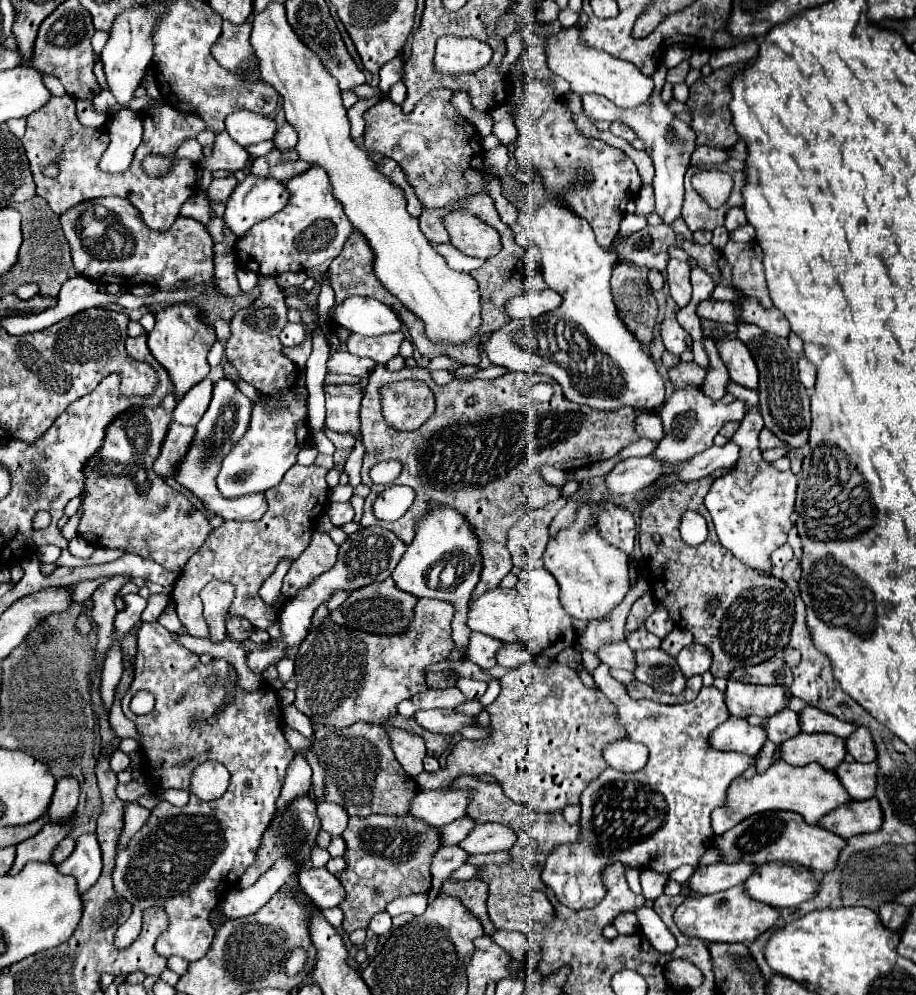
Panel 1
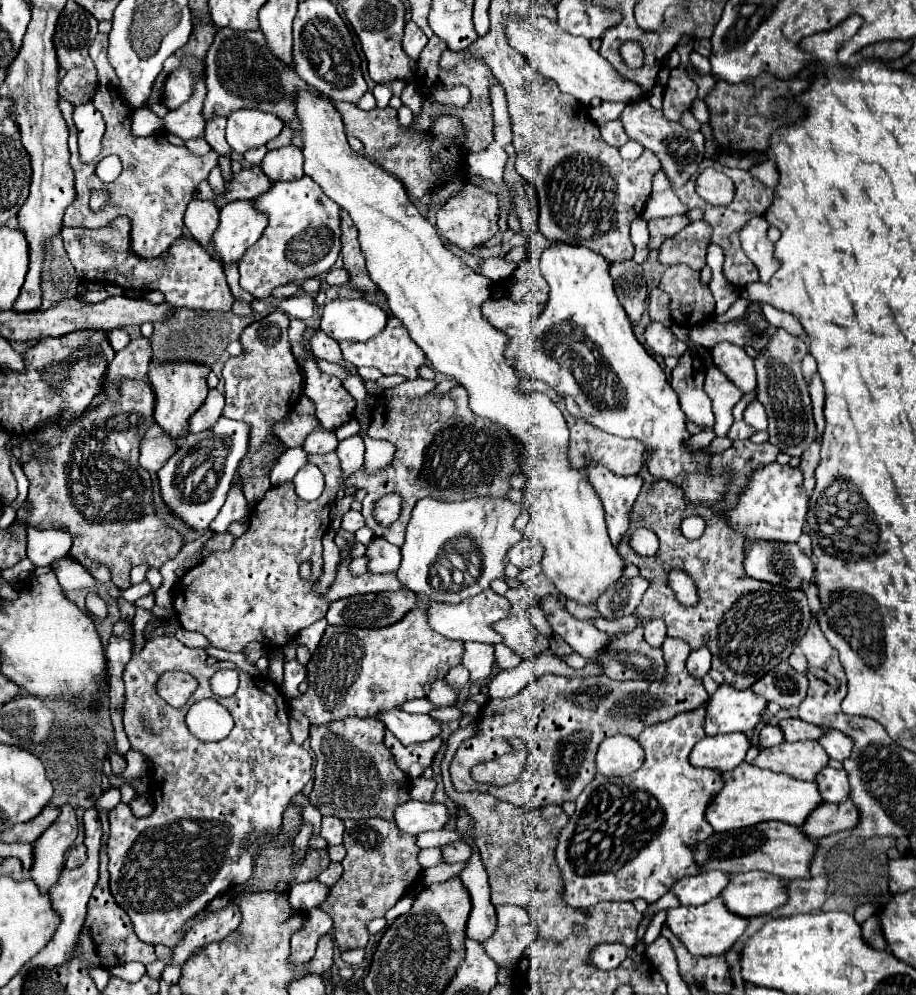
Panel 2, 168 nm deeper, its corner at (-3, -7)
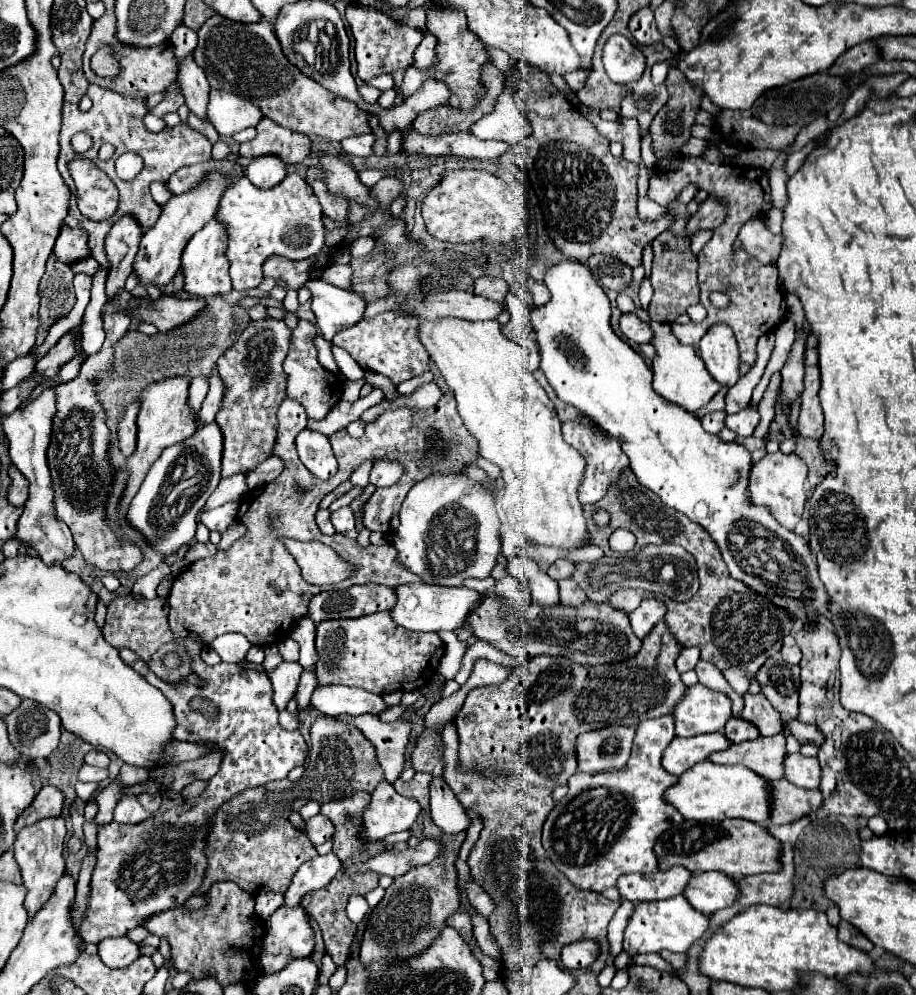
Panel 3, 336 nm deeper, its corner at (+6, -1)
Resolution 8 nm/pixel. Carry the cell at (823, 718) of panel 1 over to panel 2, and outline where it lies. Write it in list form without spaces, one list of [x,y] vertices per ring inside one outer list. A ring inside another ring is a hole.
[[[788,718],[788,720],[778,720],[778,728],[784,734],[786,742],[798,742],[798,740],[818,740],[820,734],[824,734],[822,728],[802,722],[800,718]]]

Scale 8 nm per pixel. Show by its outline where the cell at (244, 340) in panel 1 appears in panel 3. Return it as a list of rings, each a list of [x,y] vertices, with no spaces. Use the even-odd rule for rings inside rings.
[[[255,320],[245,326],[235,344],[217,360],[217,370],[225,384],[223,404],[215,418],[225,438],[223,478],[239,472],[247,474],[273,454],[277,436],[277,410],[287,398],[283,360],[289,350],[289,336],[291,330],[283,320]]]

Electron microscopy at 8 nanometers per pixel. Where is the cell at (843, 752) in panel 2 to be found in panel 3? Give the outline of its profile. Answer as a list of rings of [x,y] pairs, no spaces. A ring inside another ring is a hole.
[[[789,720],[789,722],[785,722],[785,730],[789,730],[801,744],[821,746],[821,742],[825,742],[825,736],[821,736],[821,730],[813,724],[803,724],[799,720]]]

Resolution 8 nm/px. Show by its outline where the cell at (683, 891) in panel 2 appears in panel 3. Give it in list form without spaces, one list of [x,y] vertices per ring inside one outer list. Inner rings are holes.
[[[673,866],[655,874],[627,874],[621,876],[617,888],[625,900],[667,900],[683,894],[693,874],[687,868]]]

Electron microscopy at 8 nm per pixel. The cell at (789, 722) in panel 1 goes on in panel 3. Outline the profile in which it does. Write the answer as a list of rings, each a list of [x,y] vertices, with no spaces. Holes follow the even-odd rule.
[[[731,718],[731,720],[725,724],[725,736],[727,736],[731,742],[745,742],[745,740],[755,740],[755,738],[759,738],[761,734],[759,734],[757,728],[753,728],[753,724],[749,724],[747,720]]]

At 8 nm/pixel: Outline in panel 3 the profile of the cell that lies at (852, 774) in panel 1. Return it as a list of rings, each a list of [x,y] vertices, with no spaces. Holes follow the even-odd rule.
[[[789,754],[785,760],[785,780],[793,782],[801,788],[819,788],[821,784],[821,766],[817,758],[807,758],[797,754]]]

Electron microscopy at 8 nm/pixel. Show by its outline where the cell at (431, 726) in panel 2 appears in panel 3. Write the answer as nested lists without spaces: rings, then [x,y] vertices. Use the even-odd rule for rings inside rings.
[[[349,686],[315,688],[315,692],[311,696],[311,704],[325,716],[339,716],[339,714],[381,716],[381,712],[387,710],[387,706],[379,694],[371,694],[367,690],[349,688]]]

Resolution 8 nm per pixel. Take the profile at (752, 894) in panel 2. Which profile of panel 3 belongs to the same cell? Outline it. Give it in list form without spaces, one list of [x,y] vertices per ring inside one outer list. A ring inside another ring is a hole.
[[[697,872],[685,888],[685,896],[693,908],[713,914],[735,904],[737,882],[723,872]]]

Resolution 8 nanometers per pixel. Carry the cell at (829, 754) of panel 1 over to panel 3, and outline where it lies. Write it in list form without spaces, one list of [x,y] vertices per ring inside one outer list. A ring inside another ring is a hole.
[[[777,734],[771,738],[757,738],[749,742],[731,744],[727,750],[715,752],[709,760],[717,764],[743,764],[769,780],[785,778],[785,736]]]

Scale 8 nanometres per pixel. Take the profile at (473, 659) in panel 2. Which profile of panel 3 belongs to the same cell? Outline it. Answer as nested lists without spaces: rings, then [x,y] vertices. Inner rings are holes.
[[[439,632],[439,636],[445,642],[445,654],[441,658],[441,664],[439,664],[437,672],[441,676],[445,676],[447,680],[451,680],[461,668],[463,654],[467,652],[467,642],[461,642],[455,632]]]

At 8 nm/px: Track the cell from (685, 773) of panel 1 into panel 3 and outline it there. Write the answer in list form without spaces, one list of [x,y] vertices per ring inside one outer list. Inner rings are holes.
[[[673,716],[645,720],[637,726],[633,752],[625,768],[571,776],[567,796],[555,804],[543,824],[543,846],[549,860],[575,888],[603,892],[613,888],[623,874],[659,872],[653,844],[665,830],[683,824],[677,808],[665,804],[665,792],[675,784],[677,776],[665,774],[661,756],[673,738]]]

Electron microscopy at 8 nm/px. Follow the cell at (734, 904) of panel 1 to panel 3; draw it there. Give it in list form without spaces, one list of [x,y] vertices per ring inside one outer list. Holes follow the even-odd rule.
[[[673,896],[667,900],[655,900],[655,902],[641,902],[633,918],[629,920],[629,926],[625,928],[623,950],[629,952],[631,956],[641,952],[661,952],[661,950],[687,952],[707,930],[709,930],[709,914],[703,914],[691,908],[685,896]]]

